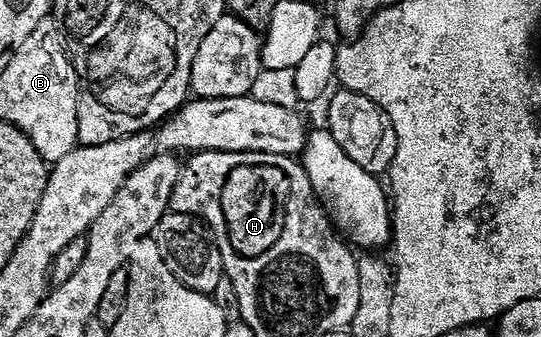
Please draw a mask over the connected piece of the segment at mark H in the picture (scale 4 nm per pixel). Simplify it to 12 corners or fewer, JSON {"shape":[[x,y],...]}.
{"shape":[[276,166],[232,170],[221,192],[239,256],[280,240],[290,192]]}

